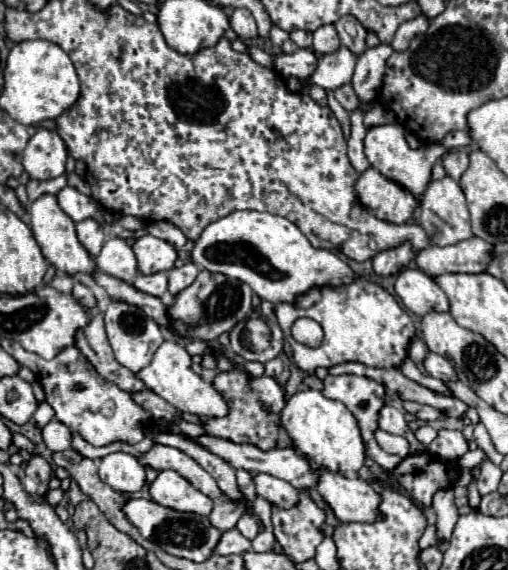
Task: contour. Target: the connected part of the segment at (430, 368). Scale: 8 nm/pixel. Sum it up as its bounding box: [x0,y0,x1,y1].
[424,352,456,382]

